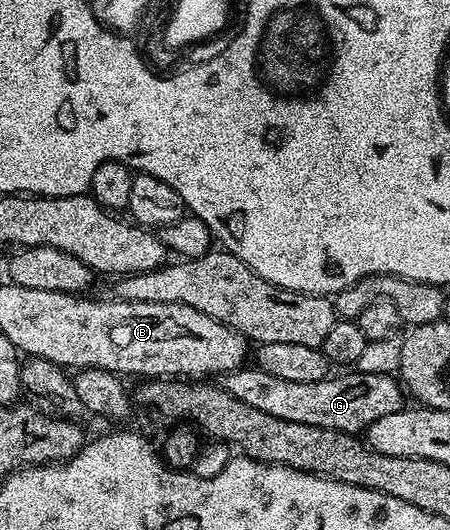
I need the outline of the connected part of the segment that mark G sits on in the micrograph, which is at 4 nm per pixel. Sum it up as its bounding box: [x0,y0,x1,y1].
[220,364,404,436]

